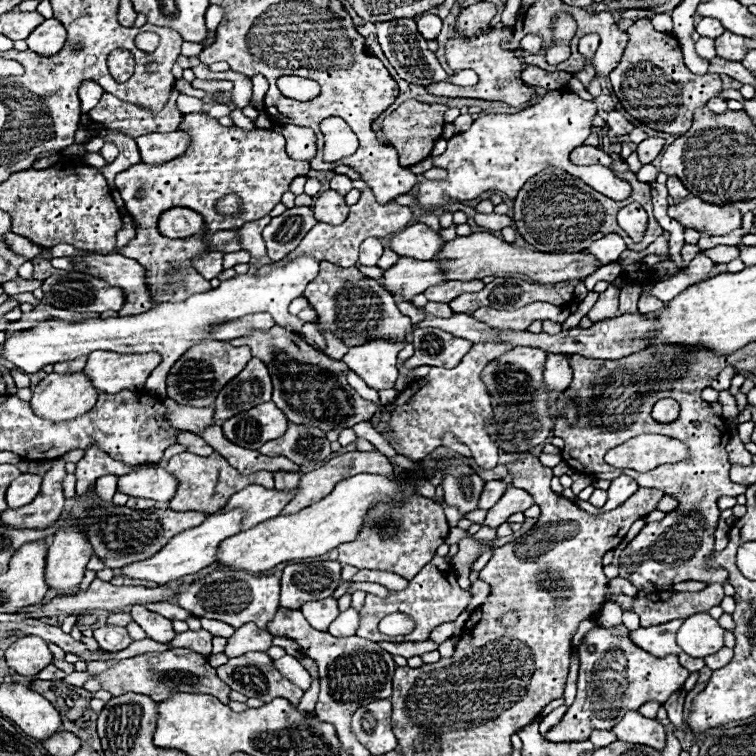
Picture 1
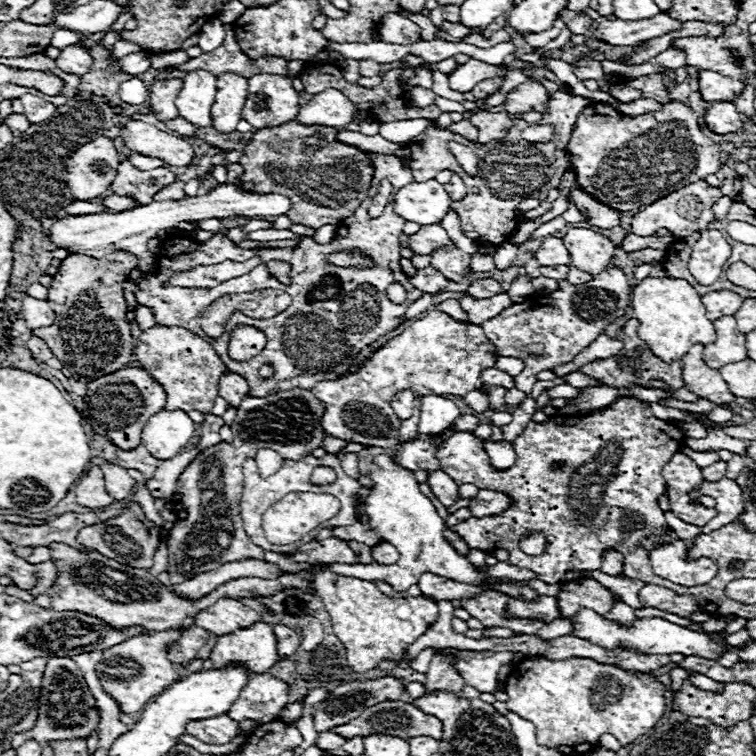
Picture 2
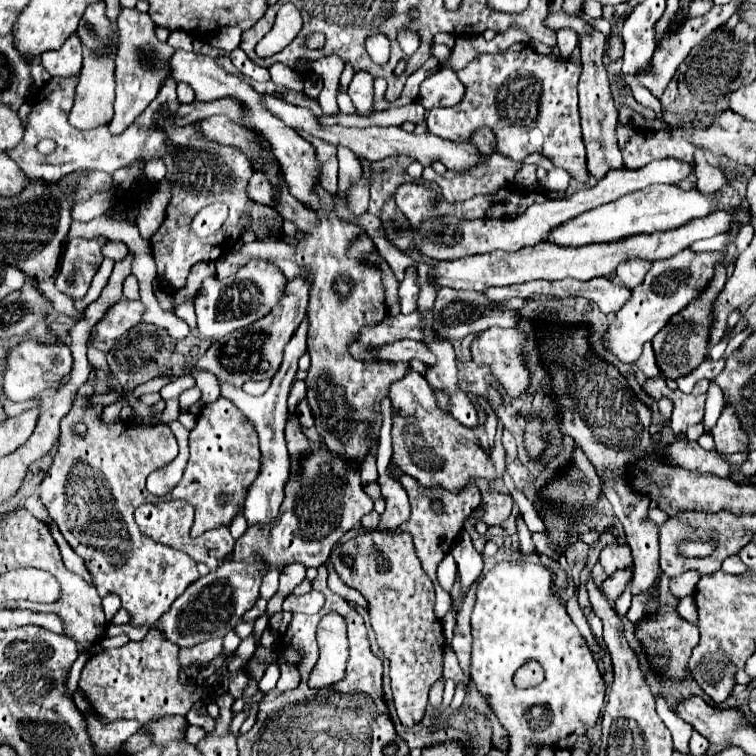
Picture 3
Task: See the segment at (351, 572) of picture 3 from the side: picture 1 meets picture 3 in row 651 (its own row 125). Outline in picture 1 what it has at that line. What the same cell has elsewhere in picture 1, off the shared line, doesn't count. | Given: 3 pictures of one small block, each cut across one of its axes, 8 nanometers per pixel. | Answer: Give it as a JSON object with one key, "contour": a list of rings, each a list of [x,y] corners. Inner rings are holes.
{"contour":[[[406,100],[392,114],[384,118],[382,136],[390,146],[398,150],[400,166],[412,166],[412,164],[418,164],[418,160],[424,160],[426,156],[430,156],[436,140],[442,134],[446,110],[448,110],[446,104],[422,104],[418,100]]]}

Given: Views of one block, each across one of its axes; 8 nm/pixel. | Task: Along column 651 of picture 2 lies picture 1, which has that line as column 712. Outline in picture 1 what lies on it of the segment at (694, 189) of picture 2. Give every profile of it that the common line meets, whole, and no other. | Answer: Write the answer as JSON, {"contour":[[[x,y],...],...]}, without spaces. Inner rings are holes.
{"contour":[[[686,198],[668,208],[668,216],[678,220],[684,228],[694,228],[702,236],[722,236],[738,230],[742,214],[736,208],[706,204],[700,198]]]}

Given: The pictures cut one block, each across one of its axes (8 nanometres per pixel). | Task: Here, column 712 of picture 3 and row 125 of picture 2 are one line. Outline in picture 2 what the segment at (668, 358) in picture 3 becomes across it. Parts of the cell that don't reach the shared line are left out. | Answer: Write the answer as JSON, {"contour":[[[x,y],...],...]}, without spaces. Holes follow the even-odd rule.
{"contour":[[[298,122],[258,130],[240,158],[244,166],[242,188],[288,196],[292,200],[290,220],[294,224],[338,224],[352,216],[366,198],[374,170],[366,152],[338,142],[336,132],[336,128],[308,128]]]}

